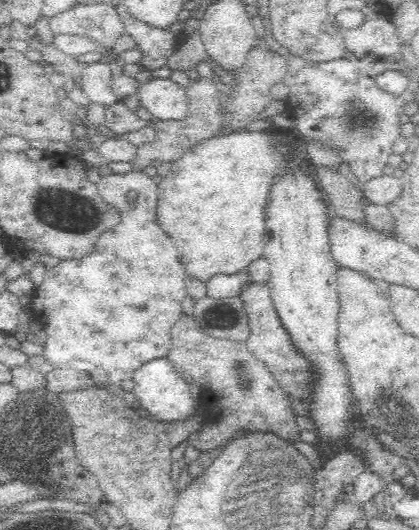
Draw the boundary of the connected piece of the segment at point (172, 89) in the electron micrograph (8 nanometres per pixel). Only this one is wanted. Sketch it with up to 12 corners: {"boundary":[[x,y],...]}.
{"boundary":[[170,77],[148,79],[138,95],[154,120],[188,114],[187,90]]}

